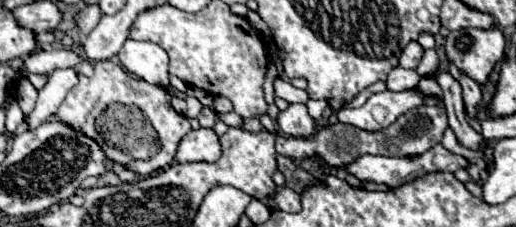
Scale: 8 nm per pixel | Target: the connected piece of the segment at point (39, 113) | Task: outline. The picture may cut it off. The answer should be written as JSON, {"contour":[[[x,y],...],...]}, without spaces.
{"contour":[[[65,68],[65,70],[55,70],[49,78],[49,82],[39,90],[39,98],[37,98],[37,106],[31,112],[27,126],[29,130],[35,130],[37,126],[41,126],[45,120],[49,120],[59,104],[65,100],[67,92],[77,84],[77,70],[75,68]]]}

